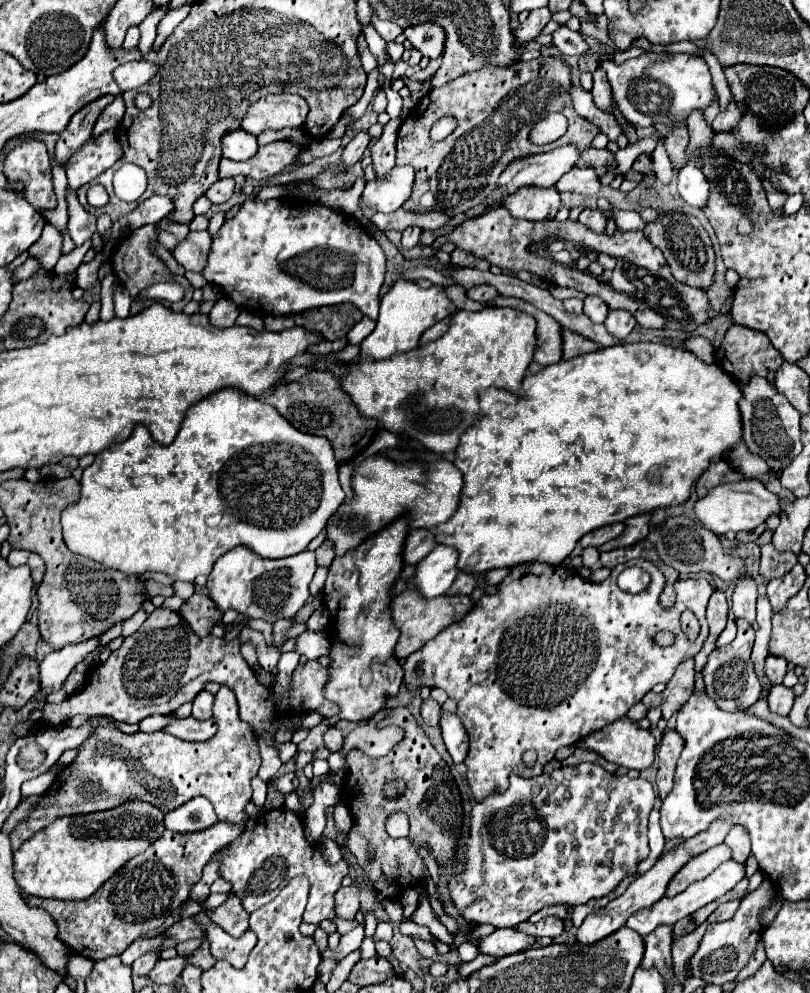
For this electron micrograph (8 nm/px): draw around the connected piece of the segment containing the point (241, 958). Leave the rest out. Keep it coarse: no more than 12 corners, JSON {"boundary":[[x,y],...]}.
{"boundary":[[209,928],[211,954],[235,968],[247,964],[257,944],[247,930],[233,938],[223,928]]}

